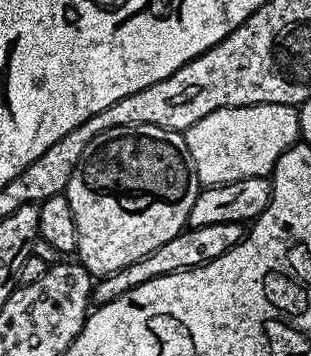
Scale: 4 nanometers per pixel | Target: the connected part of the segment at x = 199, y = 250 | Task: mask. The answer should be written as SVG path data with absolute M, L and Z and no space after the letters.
M242 222L209 224L201 228L182 230L180 234L173 236L173 240L169 240L167 243L161 244L161 248L149 252L149 256L145 256L117 272L102 275L92 285L91 301L96 307L101 307L121 296L125 296L130 290L145 284L149 280L157 280L157 276L169 276L173 272L192 270L205 265L207 262L217 260L217 256L225 256L225 252L229 252L229 248L236 246L243 239L244 233L245 226Z

